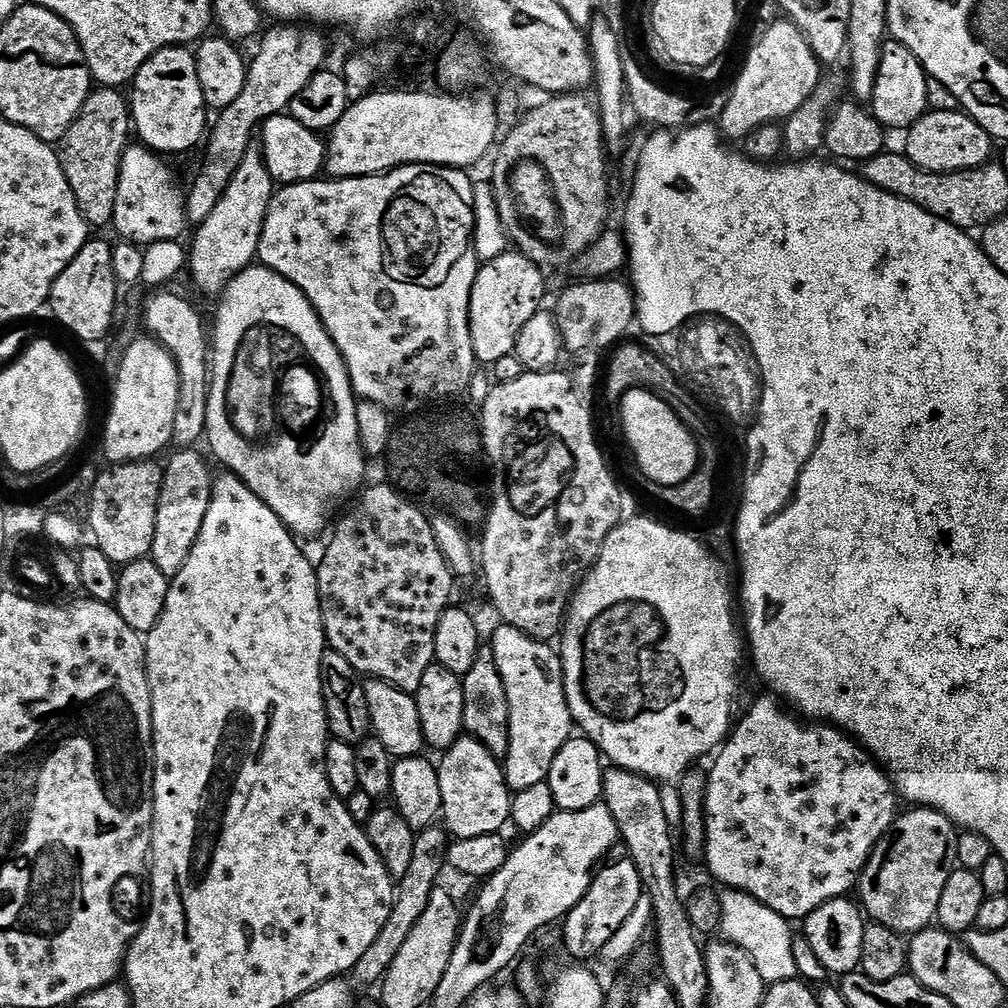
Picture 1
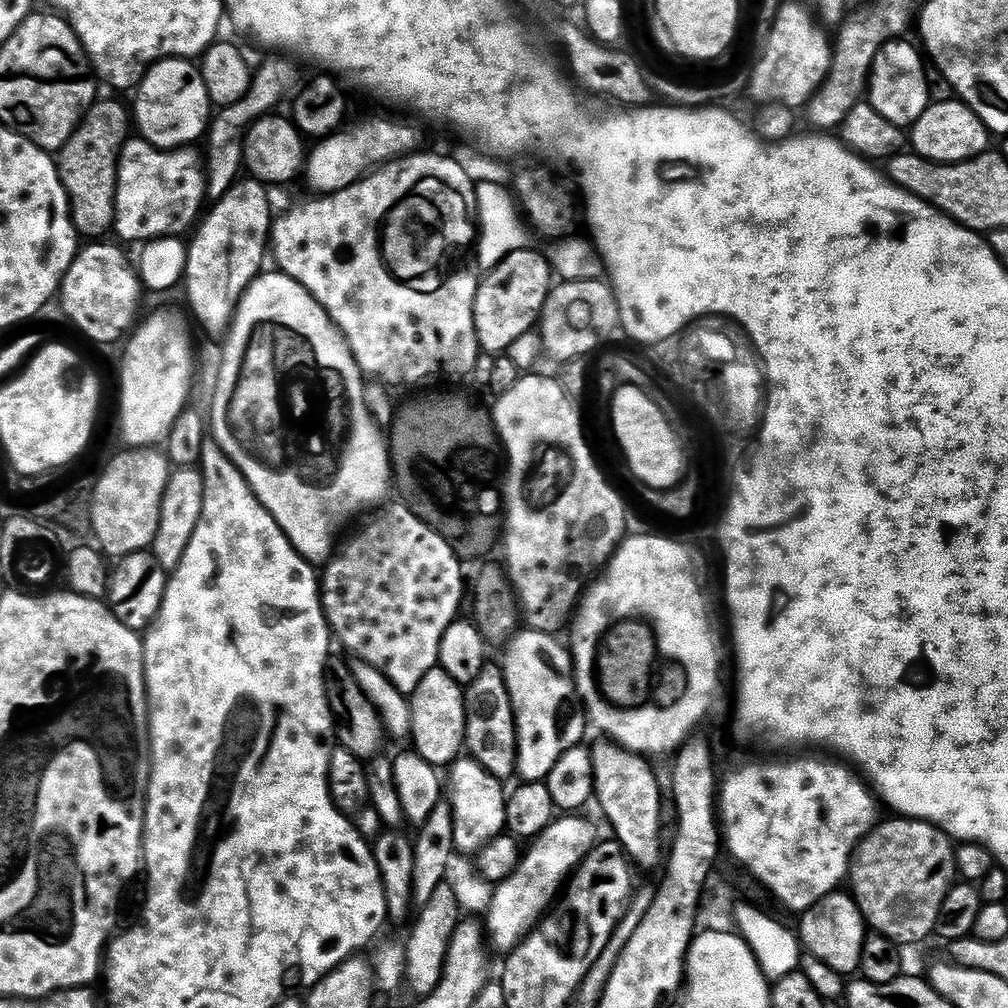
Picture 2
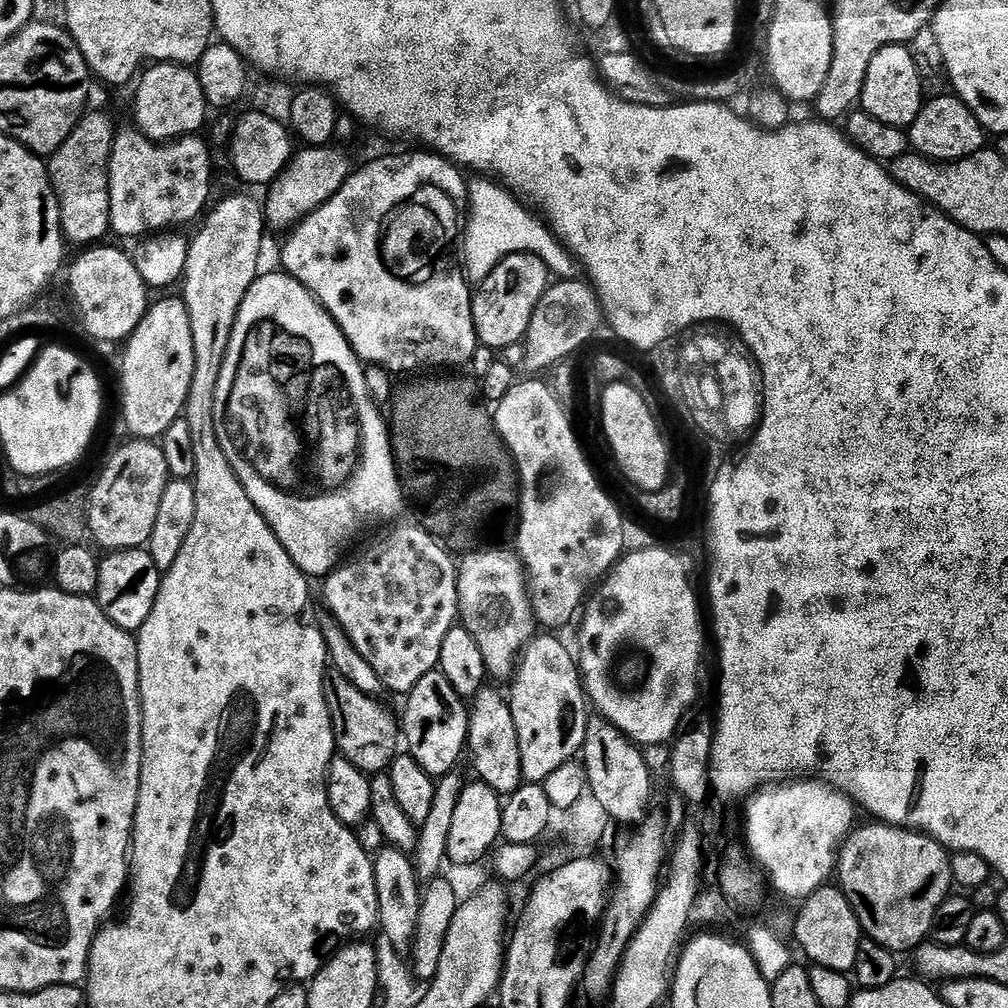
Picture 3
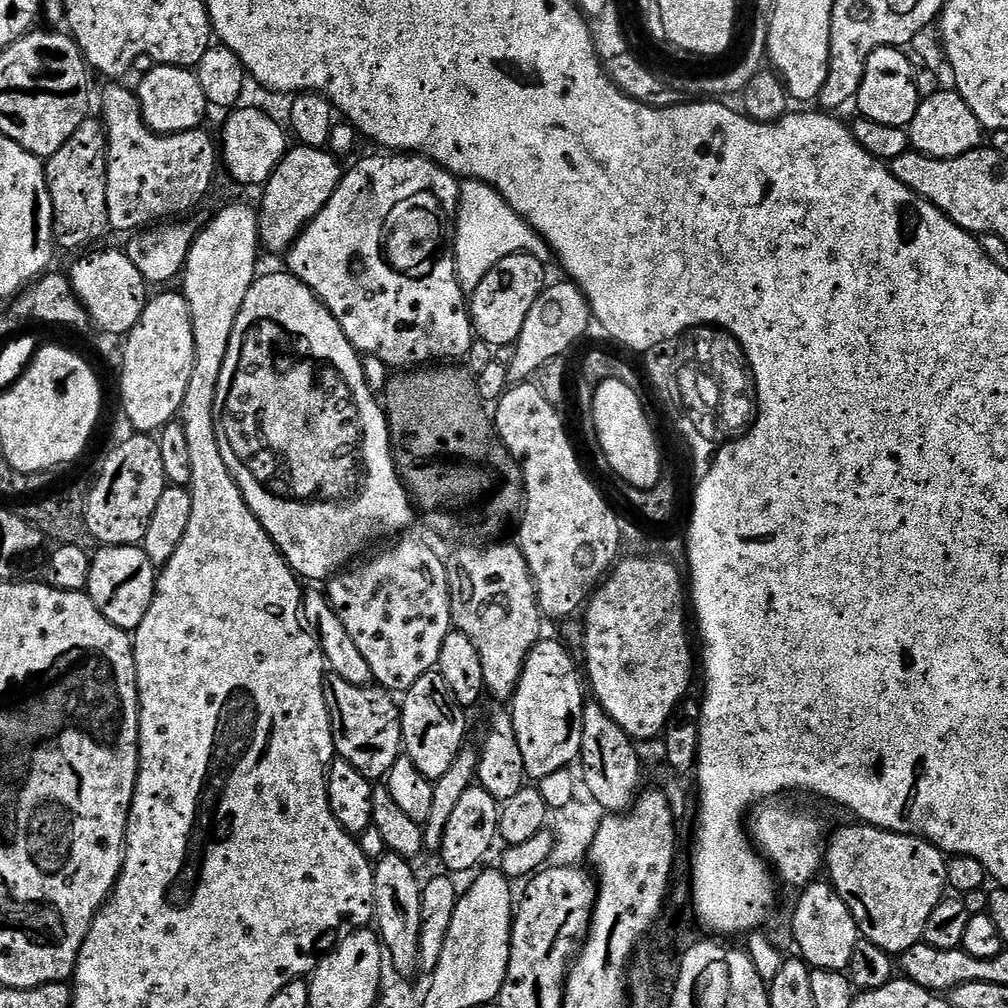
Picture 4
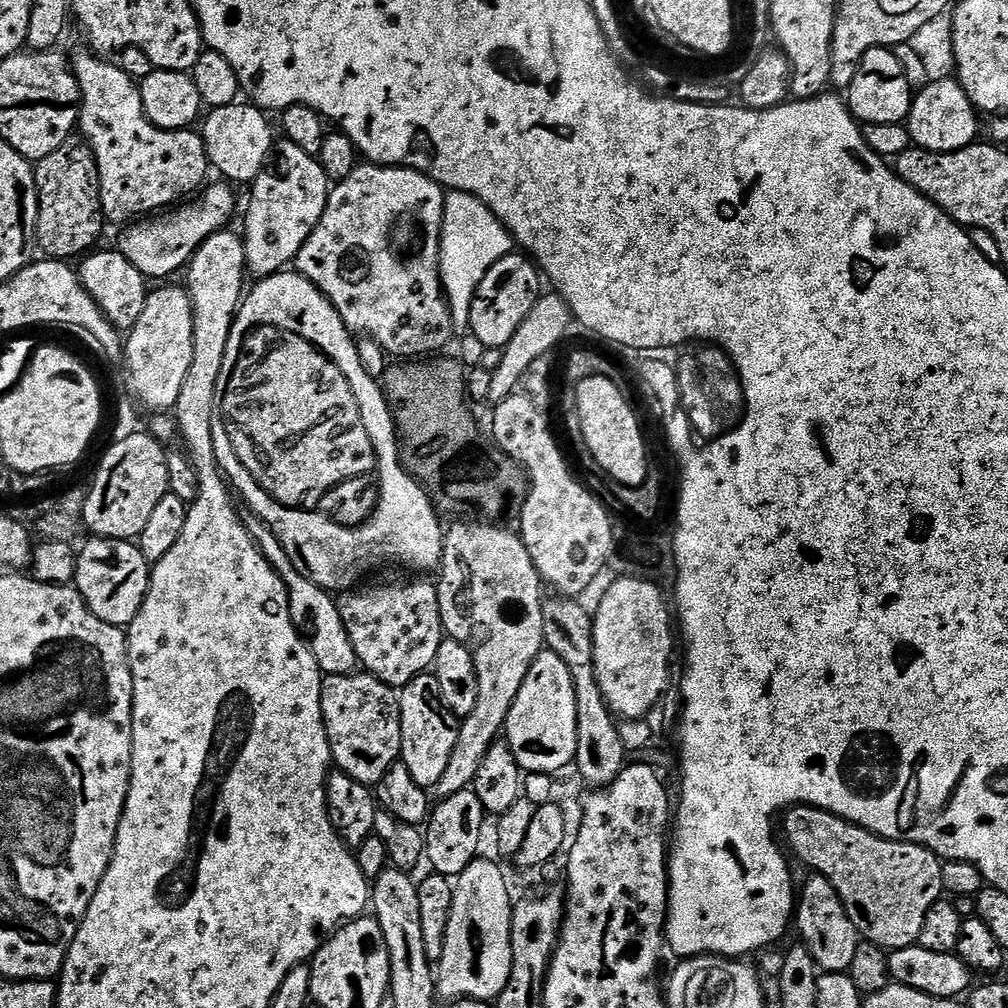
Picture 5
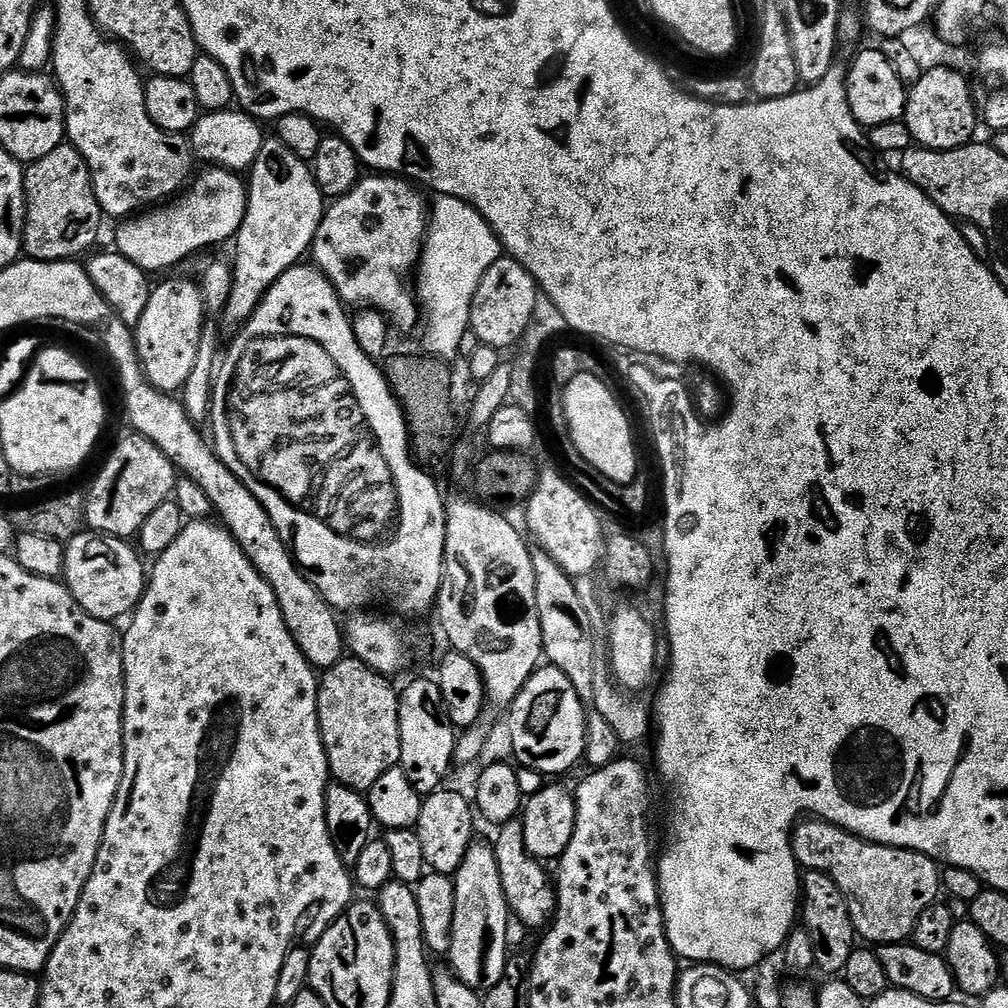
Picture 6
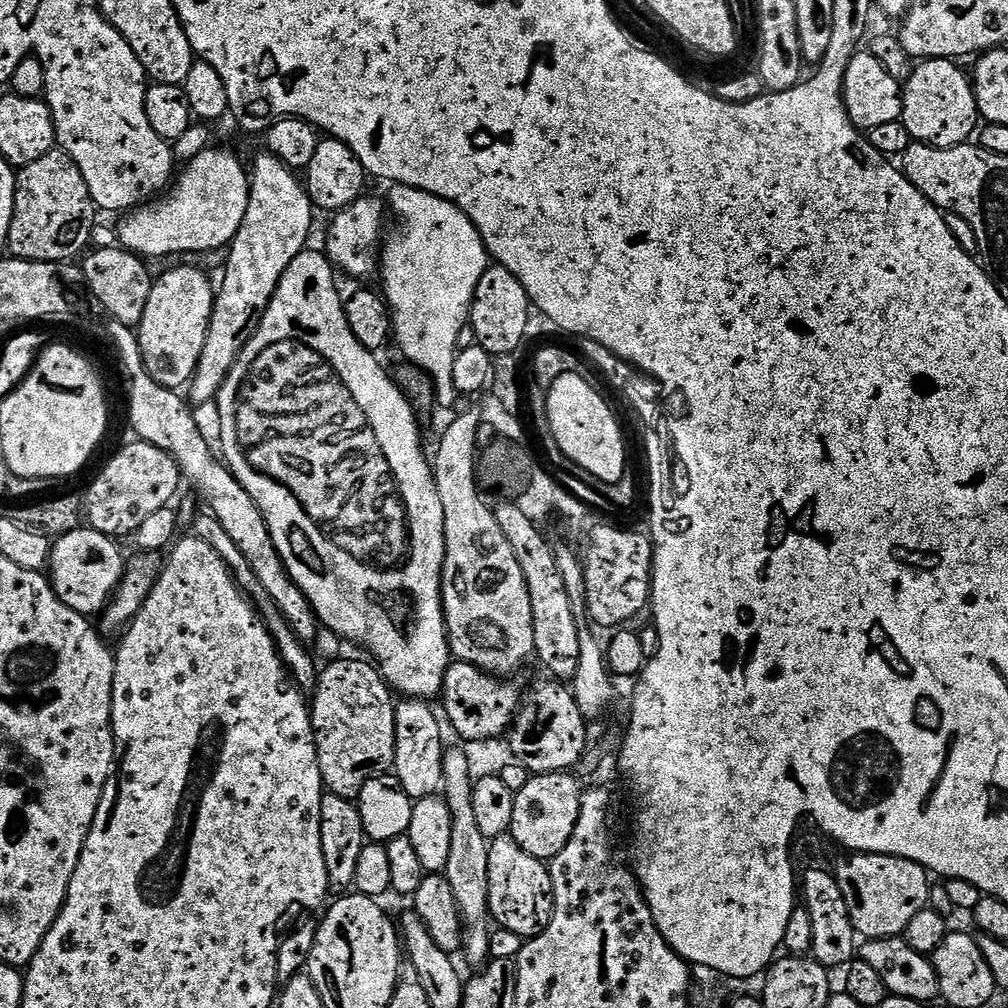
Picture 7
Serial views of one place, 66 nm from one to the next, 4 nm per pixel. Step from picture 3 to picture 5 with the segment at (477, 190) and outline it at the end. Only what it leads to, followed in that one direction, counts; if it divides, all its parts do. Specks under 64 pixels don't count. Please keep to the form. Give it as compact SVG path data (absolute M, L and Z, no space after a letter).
M449 191L444 198L444 221L440 235L440 285L444 288L444 298L448 301L448 308L452 312L452 323L457 329L468 328L470 306L474 302L474 294L486 278L486 274L504 256L511 256L514 252L514 241L500 219L493 214L490 206L486 206L474 194L469 192Z

